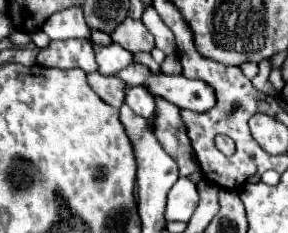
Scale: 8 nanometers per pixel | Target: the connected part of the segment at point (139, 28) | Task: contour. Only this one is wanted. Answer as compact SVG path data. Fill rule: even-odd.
M130 17L114 29L112 41L130 53L152 53L156 47L152 33L142 25L142 21L134 21Z

